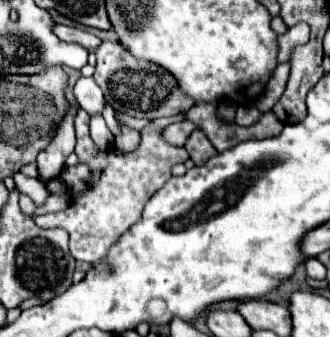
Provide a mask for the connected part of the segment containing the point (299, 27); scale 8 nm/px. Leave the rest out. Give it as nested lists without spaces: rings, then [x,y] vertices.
[[[305,22],[295,24],[295,26],[289,28],[287,34],[279,36],[279,44],[285,46],[285,56],[287,56],[287,60],[289,60],[291,54],[293,54],[291,50],[293,50],[295,46],[299,46],[299,44],[305,44],[307,40],[309,40],[309,26],[307,26]]]

